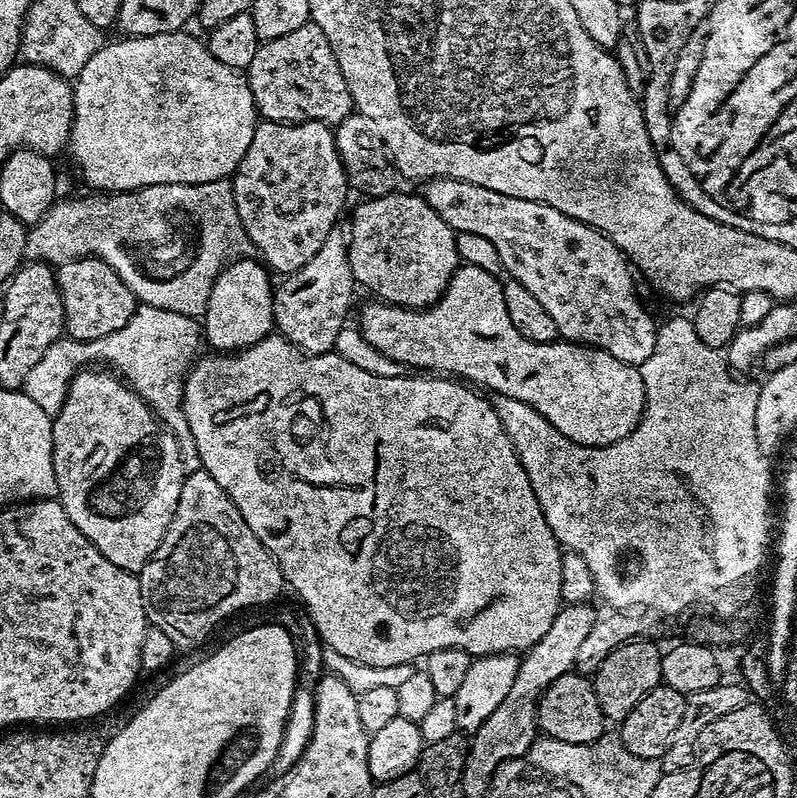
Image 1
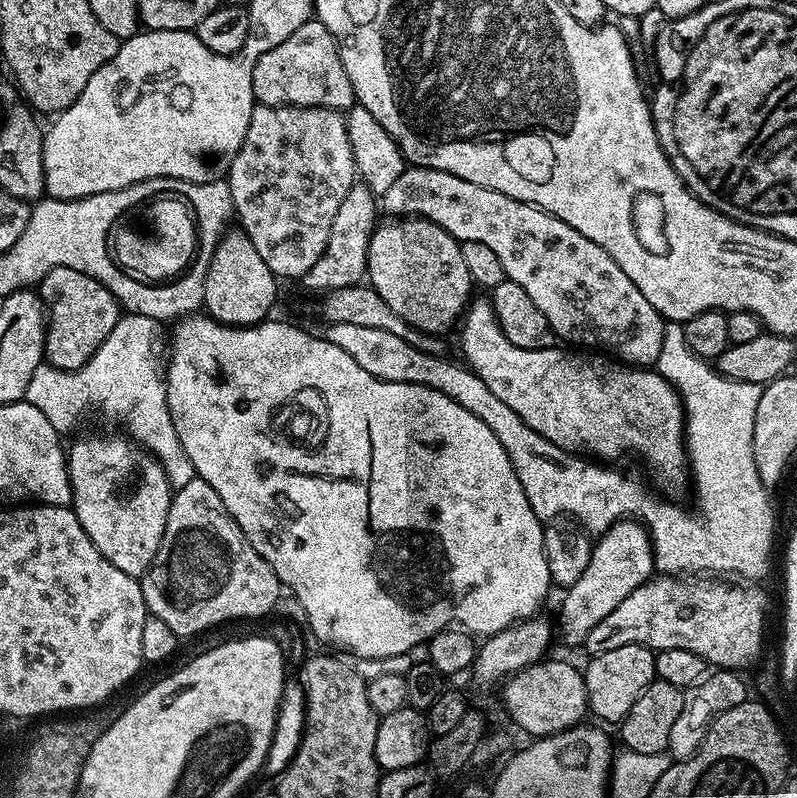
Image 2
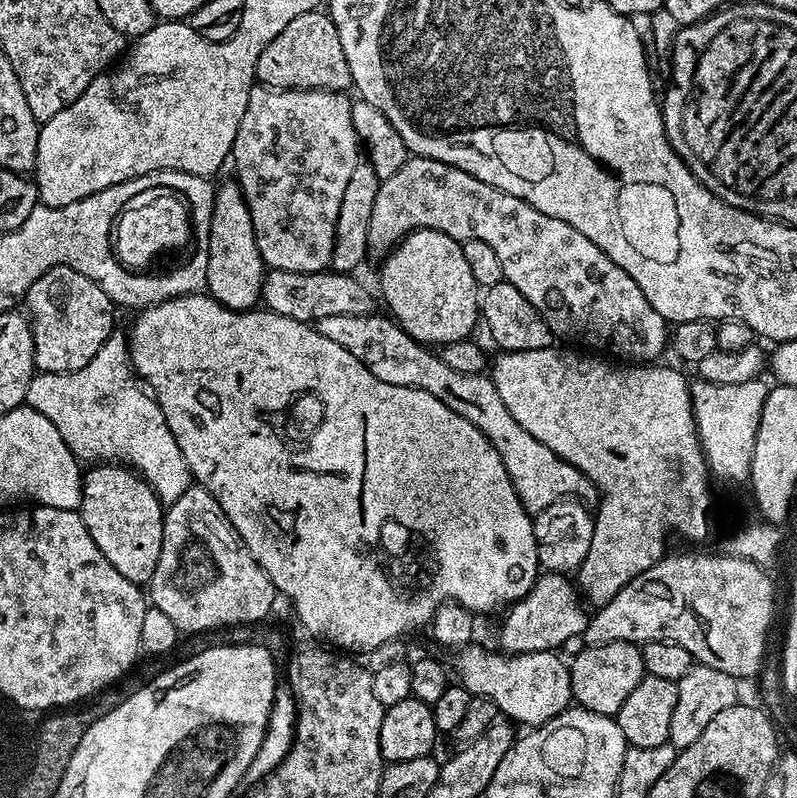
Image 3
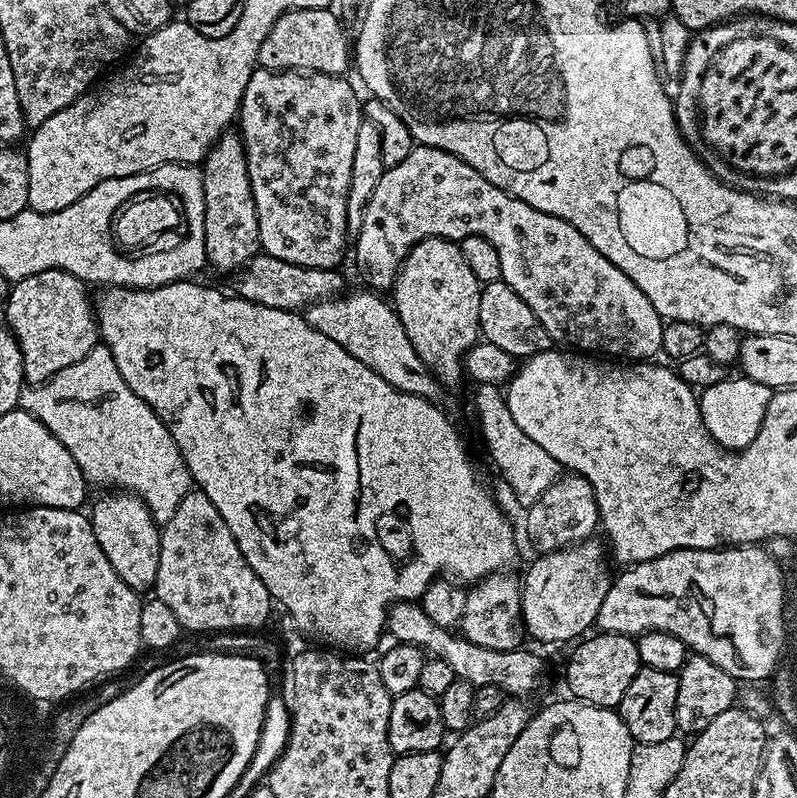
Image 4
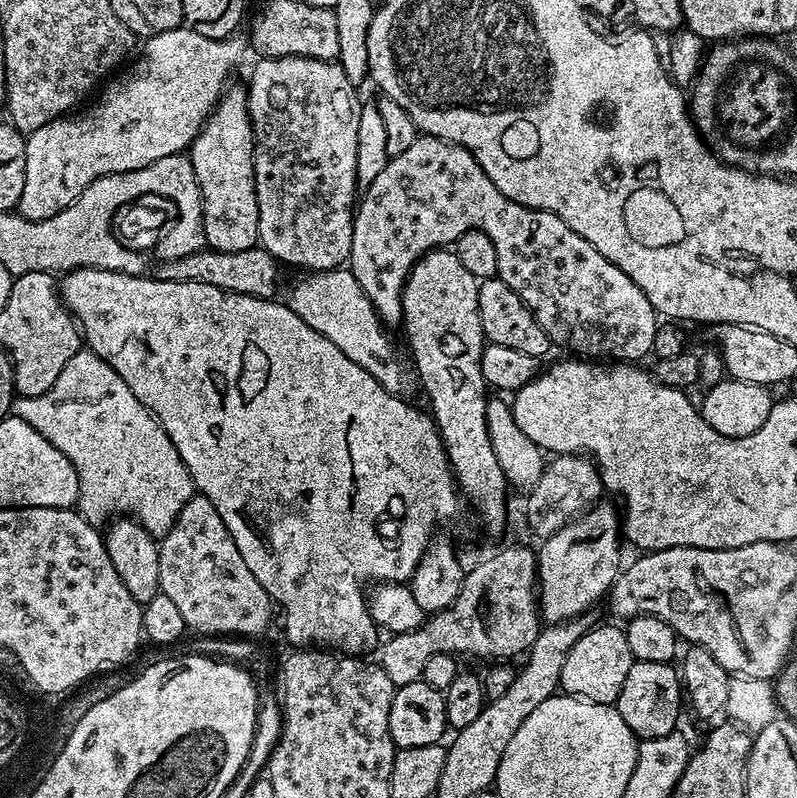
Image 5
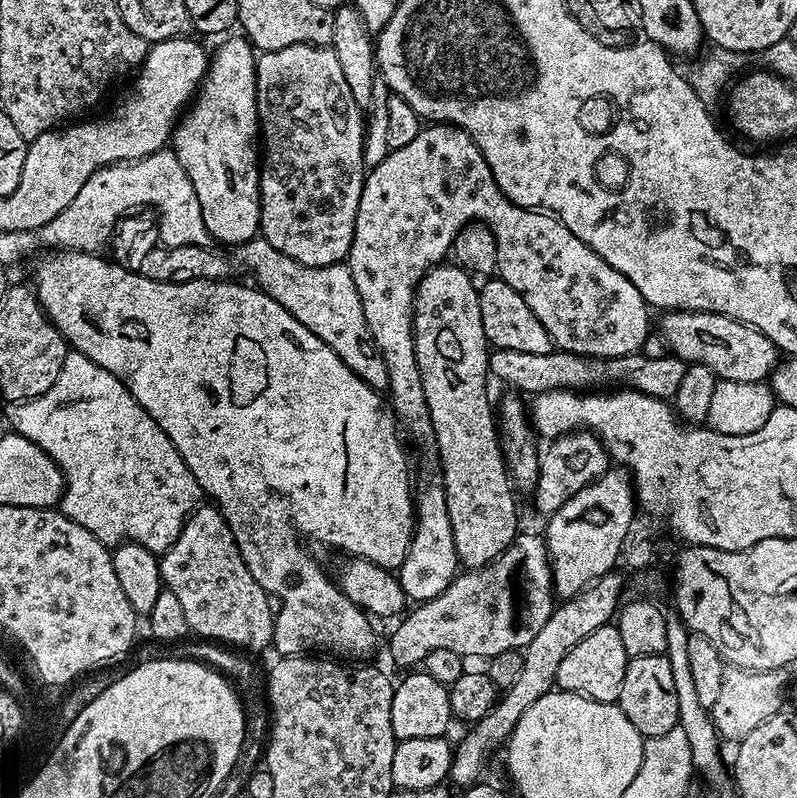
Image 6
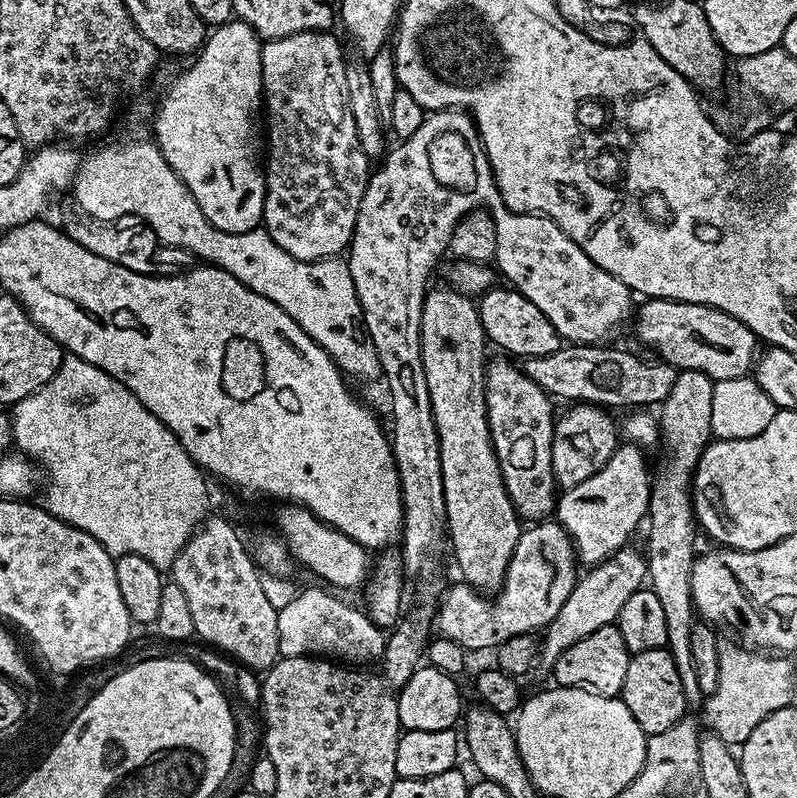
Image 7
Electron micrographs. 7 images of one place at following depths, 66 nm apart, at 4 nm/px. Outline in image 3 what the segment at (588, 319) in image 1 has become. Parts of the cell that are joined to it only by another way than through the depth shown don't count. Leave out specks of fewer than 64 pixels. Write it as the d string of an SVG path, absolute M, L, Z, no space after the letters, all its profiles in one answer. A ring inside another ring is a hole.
M412 156L402 170L398 170L398 174L390 174L390 178L382 180L378 198L374 198L374 214L370 214L369 253L373 257L383 257L408 233L416 232L419 228L438 230L461 242L481 240L494 246L494 254L498 254L502 262L505 281L516 287L522 298L526 298L526 302L530 302L530 306L542 314L557 341L569 340L572 344L581 344L584 347L581 349L596 354L608 351L609 357L624 362L656 362L664 350L666 352L670 340L669 325L662 314L658 314L658 310L646 302L646 294L638 290L638 282L634 282L634 278L630 278L622 266L598 250L598 246L594 246L586 234L574 230L574 226L558 218L550 218L531 208L525 200L514 198L486 182L478 182L474 174L466 174L466 170L458 170L434 158Z

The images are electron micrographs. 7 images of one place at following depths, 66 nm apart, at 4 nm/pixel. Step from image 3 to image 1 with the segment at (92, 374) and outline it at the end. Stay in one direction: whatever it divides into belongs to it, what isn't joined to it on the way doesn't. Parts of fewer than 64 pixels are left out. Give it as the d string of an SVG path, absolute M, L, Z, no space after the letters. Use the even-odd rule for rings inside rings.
M140 306L130 318L130 322L126 322L126 326L122 326L122 330L114 330L114 334L106 334L106 338L87 342L71 338L55 340L50 346L50 350L46 350L46 354L42 354L42 358L30 369L30 374L26 374L22 390L28 395L30 402L42 406L46 415L55 417L56 413L62 410L68 387L72 385L76 373L87 365L84 363L87 360L109 360L113 364L111 367L123 377L128 387L144 401L153 413L159 414L159 412L166 411L175 400L177 403L183 397L183 379L187 376L189 367L197 355L196 347L199 344L202 344L202 328L193 317L174 314L170 310Z

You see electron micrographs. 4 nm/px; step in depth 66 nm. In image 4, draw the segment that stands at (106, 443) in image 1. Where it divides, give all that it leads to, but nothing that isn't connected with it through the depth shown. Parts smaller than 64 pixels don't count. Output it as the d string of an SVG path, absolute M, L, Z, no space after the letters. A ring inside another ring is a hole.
M123 490L100 494L90 511L94 538L102 546L102 554L110 558L110 566L118 570L118 578L126 582L137 594L155 589L160 557L160 528L139 496Z

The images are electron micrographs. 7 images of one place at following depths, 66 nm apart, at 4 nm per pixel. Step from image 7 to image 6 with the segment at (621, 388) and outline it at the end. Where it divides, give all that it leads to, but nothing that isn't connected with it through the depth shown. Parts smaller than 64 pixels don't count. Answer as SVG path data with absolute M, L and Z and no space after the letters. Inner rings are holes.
M501 348L493 349L489 353L488 367L489 373L493 379L498 378L500 381L514 387L515 391L519 393L525 394L524 392L530 393L530 396L537 396L544 392L554 392L558 389L566 389L568 391L589 391L589 390L600 390L606 387L614 388L617 386L623 386L631 391L637 391L644 394L650 394L651 397L656 397L659 400L670 400L673 399L678 392L678 388L680 388L680 383L684 377L686 372L687 364L684 360L679 359L677 356L673 356L671 354L663 354L664 356L644 356L645 353L639 352L634 355L626 355L619 356L618 358L610 358L610 359L598 359L596 357L591 356L582 356L582 355L574 355L572 352L562 352L559 350L553 350L550 354L531 354L531 353L519 353L518 350L502 350Z

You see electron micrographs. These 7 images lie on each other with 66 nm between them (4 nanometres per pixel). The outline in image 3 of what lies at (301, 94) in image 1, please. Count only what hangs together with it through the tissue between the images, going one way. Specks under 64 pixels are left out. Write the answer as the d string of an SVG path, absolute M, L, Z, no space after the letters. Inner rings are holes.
M327 11L298 14L298 18L294 18L294 22L290 22L290 26L262 50L256 78L261 85L270 88L317 88L347 93L353 87L350 66L346 62L346 50L342 50L338 26L334 26Z

